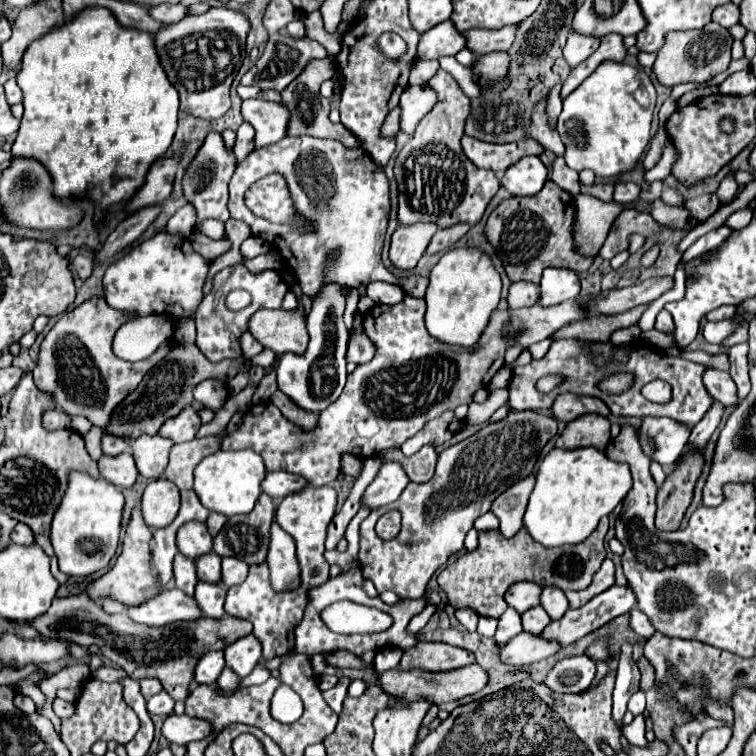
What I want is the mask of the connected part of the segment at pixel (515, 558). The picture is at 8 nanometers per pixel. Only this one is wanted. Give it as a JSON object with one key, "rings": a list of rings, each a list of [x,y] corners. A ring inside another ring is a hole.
{"rings":[[[603,518],[599,522],[599,528],[587,540],[583,540],[583,544],[557,548],[539,546],[539,542],[535,542],[525,528],[521,528],[513,538],[505,538],[499,530],[479,532],[477,550],[459,556],[439,574],[437,582],[439,588],[447,594],[453,608],[473,608],[479,616],[499,618],[507,608],[507,602],[503,598],[507,588],[519,580],[531,580],[539,586],[555,586],[563,592],[587,588],[593,580],[593,574],[605,560],[607,552],[603,542],[607,530],[609,518]]]}

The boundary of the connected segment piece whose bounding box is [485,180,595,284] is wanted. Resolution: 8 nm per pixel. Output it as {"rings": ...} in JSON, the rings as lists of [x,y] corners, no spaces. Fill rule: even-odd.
{"rings":[[[553,180],[545,182],[545,188],[529,198],[511,196],[489,216],[485,234],[489,242],[497,248],[511,282],[533,282],[539,284],[541,272],[549,266],[569,268],[575,272],[585,272],[595,258],[583,256],[575,250],[573,242],[575,228],[575,200],[569,192],[561,190]]]}

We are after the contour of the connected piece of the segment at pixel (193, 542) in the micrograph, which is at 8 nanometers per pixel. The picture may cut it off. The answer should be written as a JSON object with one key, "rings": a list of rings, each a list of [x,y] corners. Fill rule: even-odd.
{"rings":[[[191,520],[189,524],[183,524],[177,532],[177,548],[191,560],[197,560],[203,552],[211,552],[213,538],[207,532],[205,522]]]}

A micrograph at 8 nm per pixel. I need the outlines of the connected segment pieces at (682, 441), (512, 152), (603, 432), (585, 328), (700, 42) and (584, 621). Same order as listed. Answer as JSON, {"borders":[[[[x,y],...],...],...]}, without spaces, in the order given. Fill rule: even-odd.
{"borders":[[[[649,416],[649,418],[643,418],[643,426],[639,428],[639,442],[643,446],[645,456],[659,462],[661,466],[671,466],[681,456],[681,452],[687,444],[687,432],[689,432],[689,428],[685,424],[675,424],[675,420]]],[[[471,136],[461,138],[461,146],[465,156],[477,166],[477,168],[489,168],[493,172],[505,172],[511,164],[521,160],[523,156],[541,156],[545,152],[543,146],[539,146],[535,140],[519,140],[509,144],[489,144],[475,140]]],[[[585,414],[579,416],[577,420],[569,422],[561,436],[557,438],[557,448],[565,450],[575,450],[583,446],[593,446],[599,448],[601,452],[609,444],[609,420],[601,414]]],[[[639,305],[627,312],[615,314],[615,316],[591,316],[587,320],[579,320],[579,322],[571,322],[567,326],[563,326],[561,330],[557,330],[553,334],[555,340],[559,338],[581,338],[585,342],[611,342],[611,334],[619,328],[627,328],[639,322],[641,314],[647,310],[649,305]]],[[[709,22],[701,30],[671,32],[671,36],[667,36],[663,48],[657,52],[653,70],[663,86],[675,86],[675,84],[683,84],[683,82],[701,84],[727,70],[727,66],[731,62],[731,44],[733,44],[733,36],[729,34],[729,30],[715,22]]],[[[611,586],[609,590],[601,592],[585,606],[577,610],[567,610],[563,618],[551,622],[543,636],[559,640],[563,646],[577,642],[579,638],[587,636],[589,632],[605,626],[613,618],[627,614],[637,604],[637,596],[629,586]]]]}

